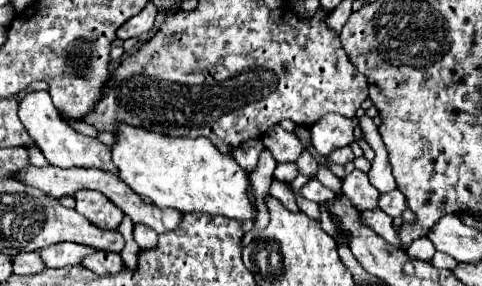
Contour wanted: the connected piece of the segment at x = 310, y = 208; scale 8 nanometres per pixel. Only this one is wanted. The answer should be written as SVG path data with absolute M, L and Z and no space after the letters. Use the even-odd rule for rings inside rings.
M296 196L296 202L298 202L298 208L308 214L312 220L320 220L320 206L316 202L308 202L306 198L302 196Z

